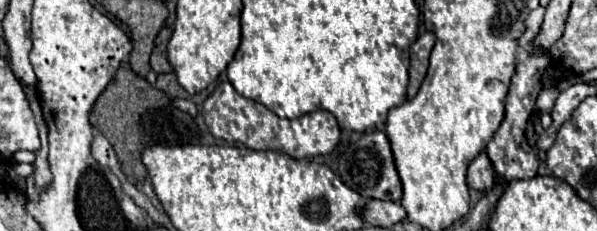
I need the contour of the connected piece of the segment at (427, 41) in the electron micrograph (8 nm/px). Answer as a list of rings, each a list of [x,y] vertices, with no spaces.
[[[426,31],[422,33],[416,43],[410,47],[410,81],[408,81],[408,99],[412,99],[416,95],[416,91],[420,89],[424,77],[426,77],[426,71],[428,71],[428,57],[430,57],[430,51],[436,43],[436,37],[434,33]]]

